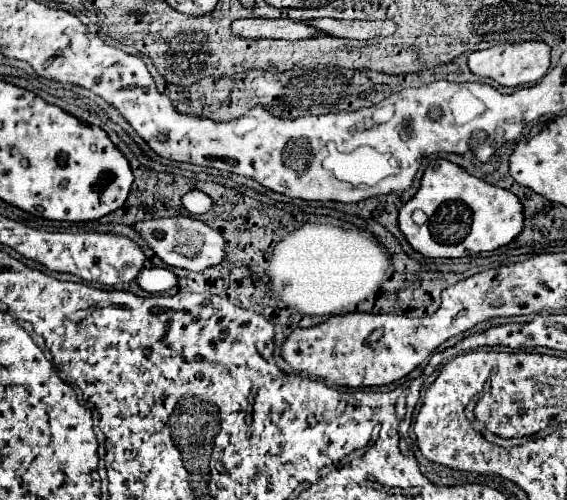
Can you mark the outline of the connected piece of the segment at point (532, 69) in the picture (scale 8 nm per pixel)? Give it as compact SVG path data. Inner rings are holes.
M522 41L522 43L504 43L500 47L490 47L484 51L474 51L468 57L468 67L472 73L480 77L490 77L500 85L508 87L532 85L534 81L540 81L550 67L550 45L544 41Z

